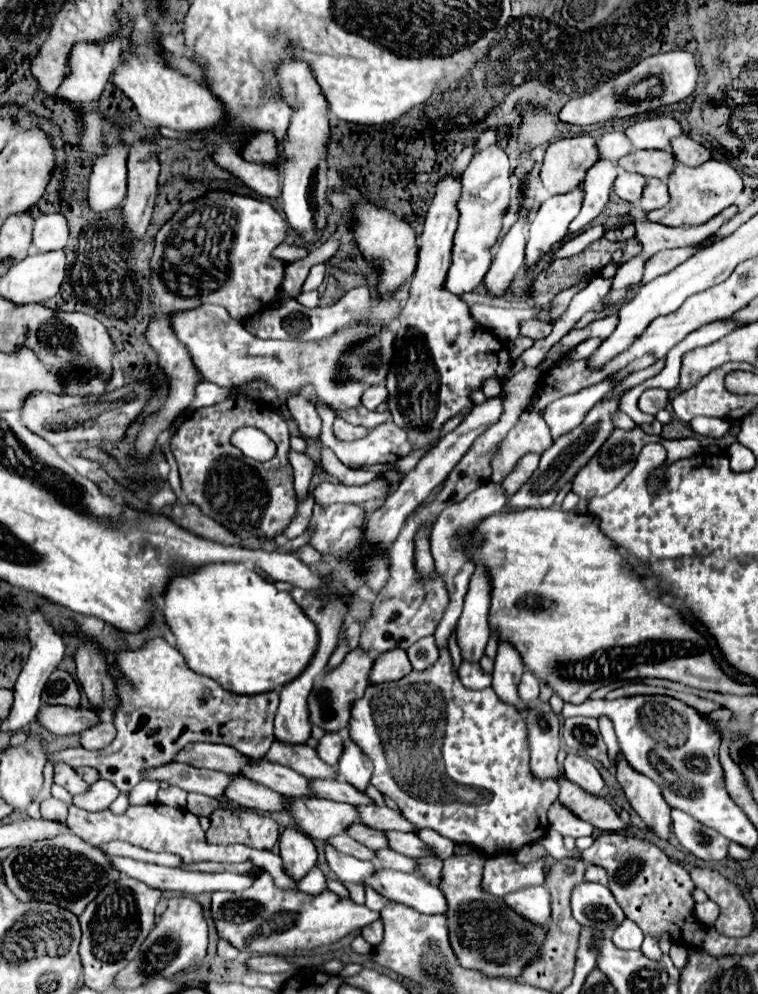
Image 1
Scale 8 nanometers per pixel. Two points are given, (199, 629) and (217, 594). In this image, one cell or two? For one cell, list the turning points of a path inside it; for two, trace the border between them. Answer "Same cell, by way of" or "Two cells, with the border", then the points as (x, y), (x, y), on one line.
Same cell, by way of (198, 610)

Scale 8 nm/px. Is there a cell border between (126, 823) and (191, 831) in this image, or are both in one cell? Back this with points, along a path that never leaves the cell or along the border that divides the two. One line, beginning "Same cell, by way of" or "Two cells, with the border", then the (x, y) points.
Same cell, by way of (157, 822)

